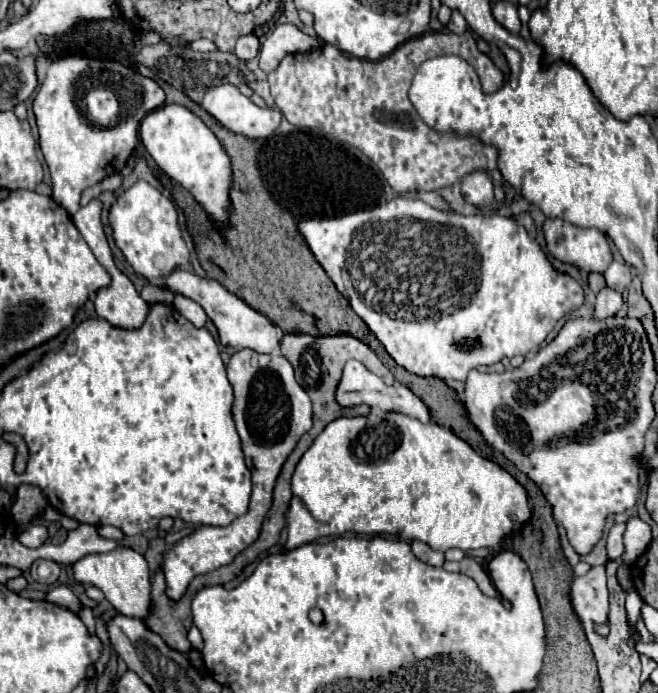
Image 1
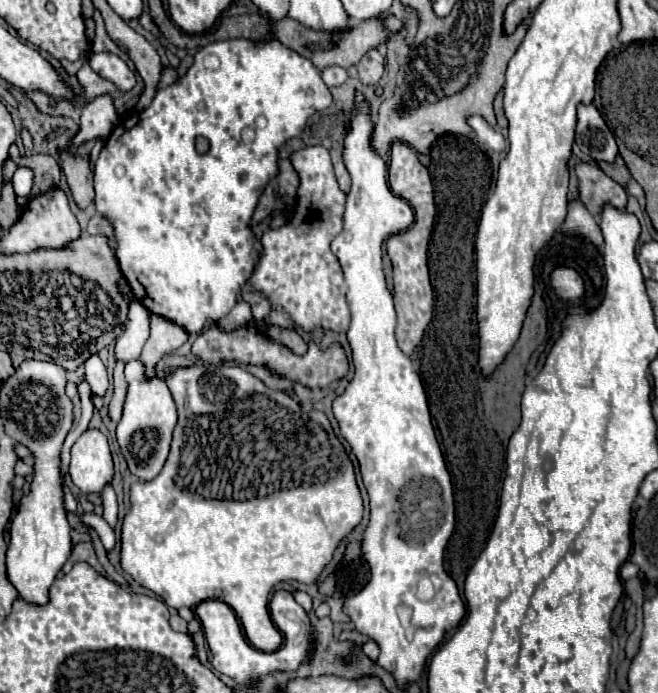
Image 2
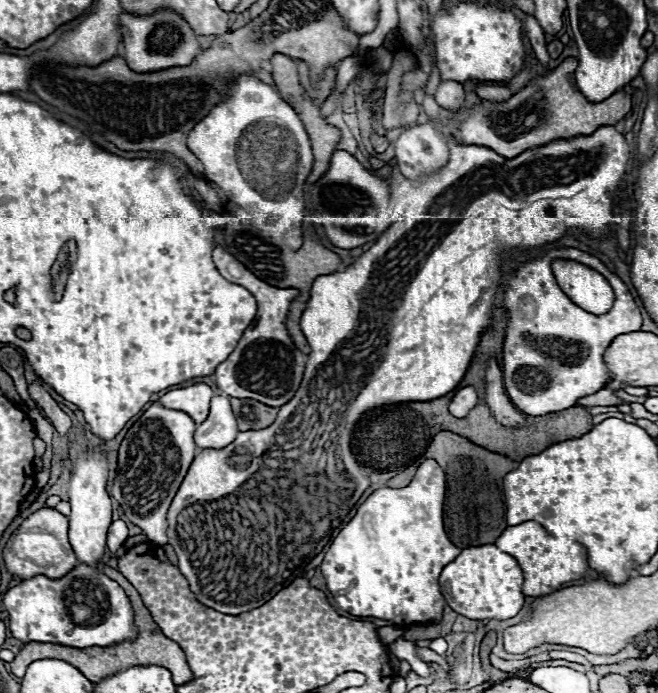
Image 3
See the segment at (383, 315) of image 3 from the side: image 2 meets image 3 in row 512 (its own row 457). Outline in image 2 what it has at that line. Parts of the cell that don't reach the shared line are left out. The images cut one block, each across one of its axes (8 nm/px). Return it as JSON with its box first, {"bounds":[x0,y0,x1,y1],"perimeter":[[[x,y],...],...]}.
{"bounds":[120,364,364,652],"perimeter":[[[200,364],[178,368],[172,376],[166,378],[166,384],[176,400],[178,406],[178,424],[174,430],[174,440],[170,448],[170,456],[162,468],[162,472],[150,480],[150,482],[134,482],[130,486],[130,510],[122,520],[122,534],[120,534],[120,566],[126,574],[132,576],[132,580],[154,594],[158,594],[168,606],[182,608],[182,606],[198,606],[204,600],[222,600],[228,606],[234,608],[234,612],[240,618],[242,630],[248,638],[248,642],[262,650],[262,652],[274,652],[282,646],[282,632],[274,626],[268,610],[268,594],[274,588],[274,584],[282,580],[298,580],[304,584],[312,584],[318,580],[324,566],[332,560],[332,552],[336,550],[338,542],[354,530],[354,526],[360,524],[364,508],[360,490],[356,486],[354,466],[340,444],[340,440],[334,436],[334,430],[326,418],[324,412],[318,412],[318,428],[316,418],[302,412],[302,408],[286,394],[270,390],[264,382],[260,382],[256,376],[252,376],[242,366],[218,366],[218,368],[206,368]]]}

